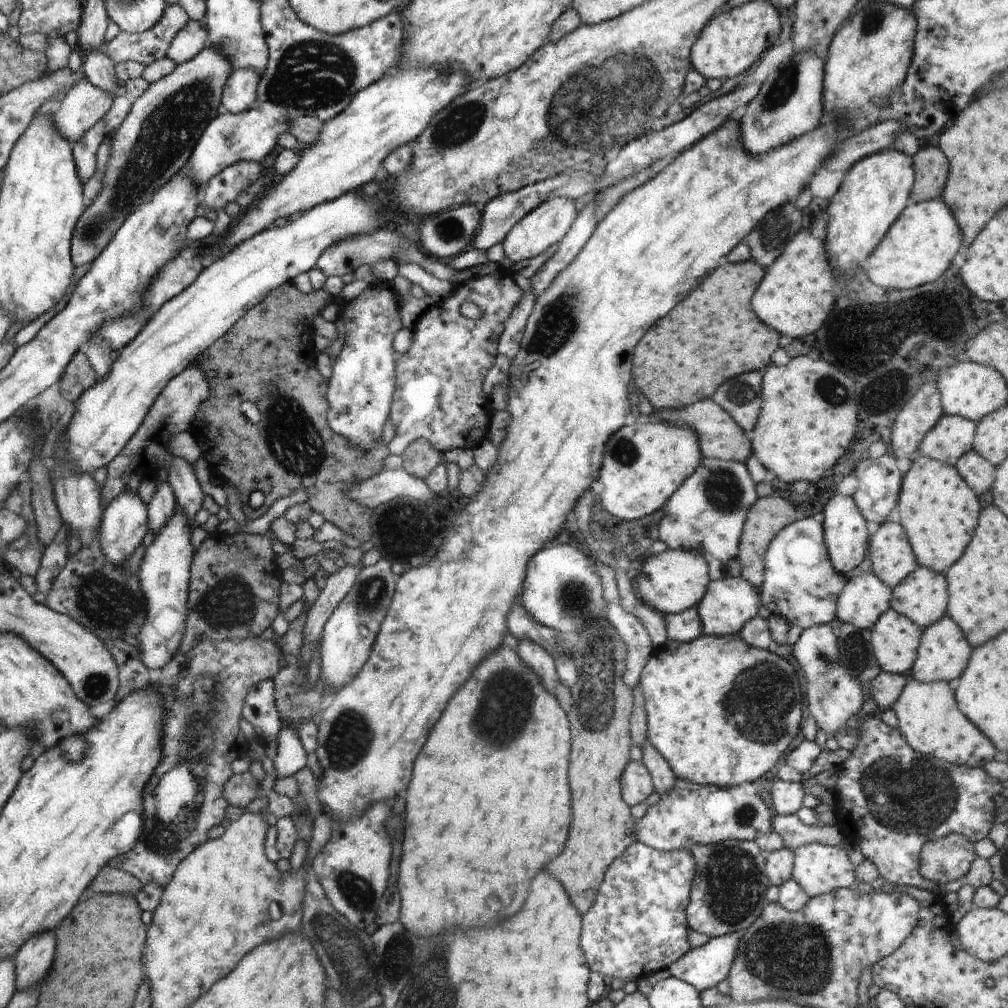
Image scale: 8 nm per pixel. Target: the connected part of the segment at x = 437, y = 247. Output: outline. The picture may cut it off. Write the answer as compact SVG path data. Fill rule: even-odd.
M463 204L427 217L420 227L420 246L428 256L447 263L471 248L481 223L481 212L474 204Z

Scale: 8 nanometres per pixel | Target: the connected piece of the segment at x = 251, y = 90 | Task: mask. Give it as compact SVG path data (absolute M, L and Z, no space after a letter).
M250 69L233 70L222 94L222 109L231 113L244 113L257 104L260 76Z

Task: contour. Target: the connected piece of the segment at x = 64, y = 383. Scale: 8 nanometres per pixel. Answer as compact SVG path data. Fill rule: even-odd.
M82 350L72 358L63 378L59 380L60 392L64 398L74 403L85 390L98 381L99 376Z

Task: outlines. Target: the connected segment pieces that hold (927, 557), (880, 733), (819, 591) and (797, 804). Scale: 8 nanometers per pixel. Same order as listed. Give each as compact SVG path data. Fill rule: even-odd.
M916 455L901 482L897 502L900 524L904 527L917 564L945 574L962 556L971 541L978 519L978 494L965 483L956 467L926 455Z
M880 716L858 719L855 730L860 731L861 735L855 744L855 749L851 750L850 758L837 764L840 772L836 785L831 790L832 794L835 796L835 825L841 830L847 844L858 846L865 858L871 860L877 866L880 877L885 878L895 886L913 886L932 891L931 888L934 884L926 880L918 870L920 849L924 846L924 843L927 843L929 840L936 840L950 833L958 833L959 835L965 836L971 843L986 838L993 825L994 810L996 808L992 797L996 794L1000 794L1004 790L1002 783L993 779L983 767L970 769L962 765L950 764L945 760L937 759L935 756L924 755L914 750L906 742L903 734L897 728L886 725Z
M802 517L784 527L765 552L764 580L760 588L762 604L772 615L783 616L791 625L807 629L829 625L837 618L839 594L847 578L830 562L823 526L813 517Z
M776 779L769 796L769 805L774 815L794 815L803 807L802 800L807 790L802 783Z

